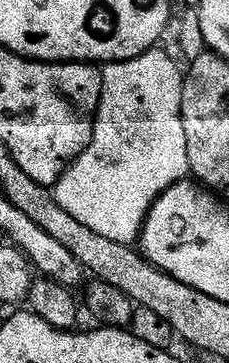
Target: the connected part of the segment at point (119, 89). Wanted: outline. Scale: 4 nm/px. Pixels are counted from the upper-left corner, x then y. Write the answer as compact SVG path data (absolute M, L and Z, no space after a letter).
M160 50L103 68L102 93L88 146L54 185L58 205L70 217L94 229L98 237L129 245L139 240L144 218L158 196L190 175L180 117L185 72Z

